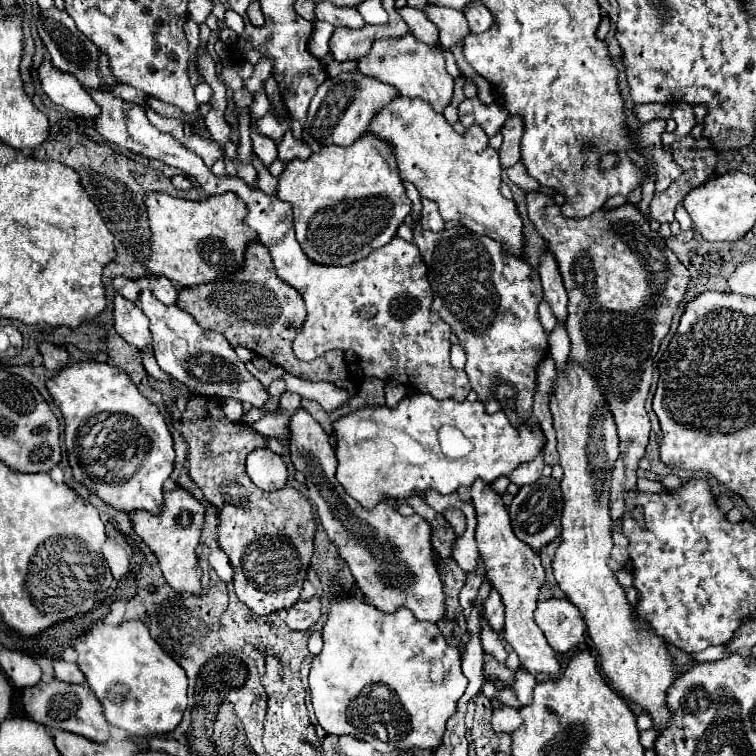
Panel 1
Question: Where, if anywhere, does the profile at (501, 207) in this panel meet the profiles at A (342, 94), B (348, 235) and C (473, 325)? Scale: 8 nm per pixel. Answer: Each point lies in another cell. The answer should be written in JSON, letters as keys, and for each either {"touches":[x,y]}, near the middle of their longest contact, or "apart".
{"A":{"touches":[381,109]},"B":{"touches":[392,150]},"C":{"touches":[493,239]}}

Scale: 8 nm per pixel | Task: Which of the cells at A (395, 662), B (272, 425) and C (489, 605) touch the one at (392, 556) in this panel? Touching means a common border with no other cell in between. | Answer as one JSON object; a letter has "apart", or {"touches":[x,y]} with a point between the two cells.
{"A":{"touches":[397,610]},"B":{"touches":[288,426]},"C":"apart"}

